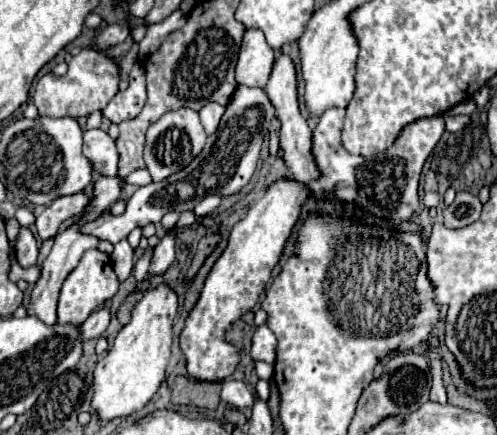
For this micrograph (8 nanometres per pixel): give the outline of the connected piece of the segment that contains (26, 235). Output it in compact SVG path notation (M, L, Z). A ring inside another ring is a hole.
M20 228L20 236L16 244L16 260L22 268L32 268L38 262L38 246L34 234L28 228Z

